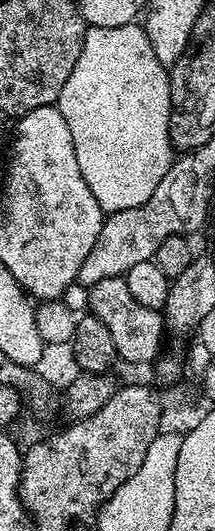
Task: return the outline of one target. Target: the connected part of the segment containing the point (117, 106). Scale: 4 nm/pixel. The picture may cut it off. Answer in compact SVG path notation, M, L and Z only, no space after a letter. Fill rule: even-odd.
M139 23L119 27L90 26L84 35L80 58L61 88L57 108L65 115L65 123L69 123L69 135L73 135L73 151L77 151L81 175L85 175L85 183L89 183L89 191L93 191L93 199L97 199L104 214L141 207L173 162L169 135L171 78L168 66L157 59L146 28Z

